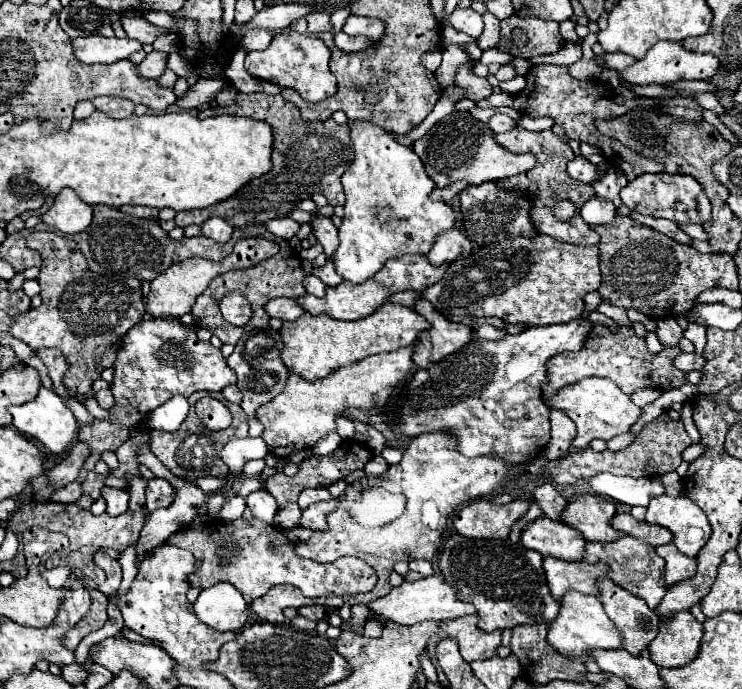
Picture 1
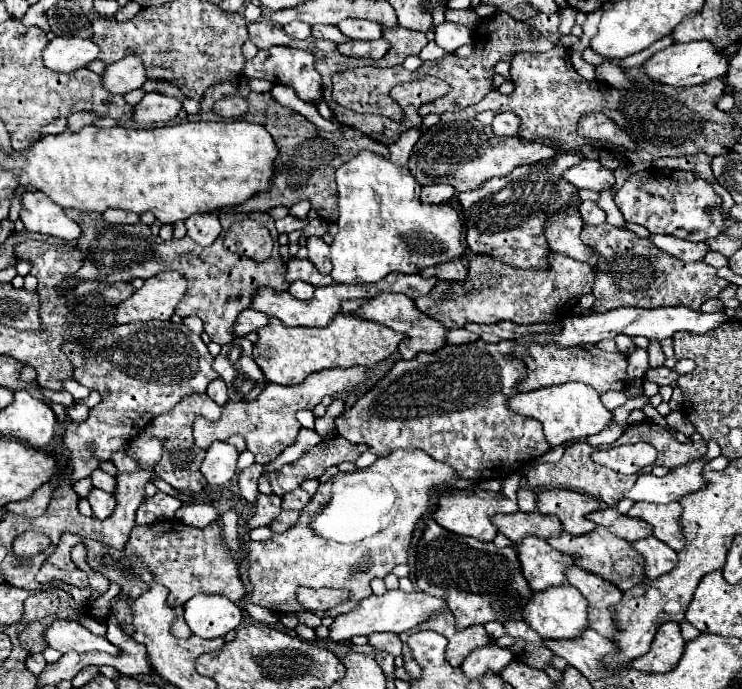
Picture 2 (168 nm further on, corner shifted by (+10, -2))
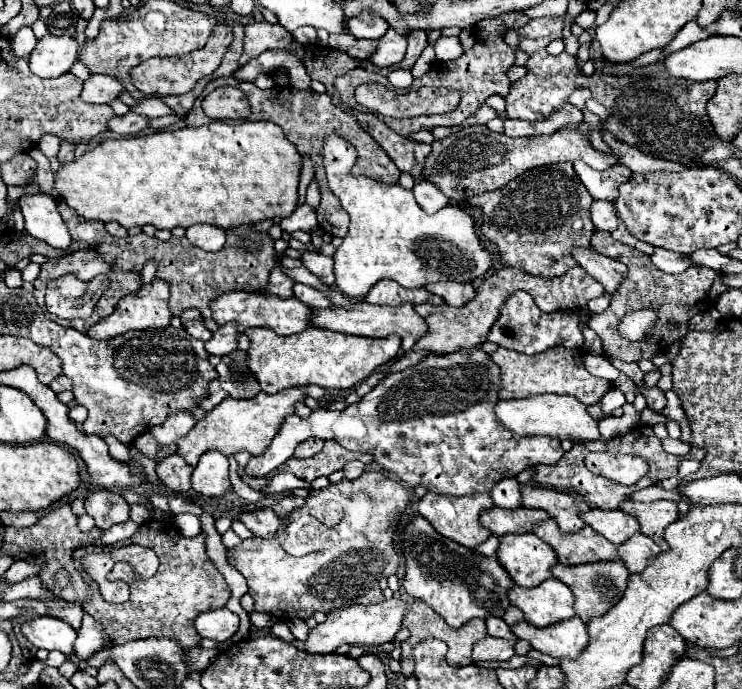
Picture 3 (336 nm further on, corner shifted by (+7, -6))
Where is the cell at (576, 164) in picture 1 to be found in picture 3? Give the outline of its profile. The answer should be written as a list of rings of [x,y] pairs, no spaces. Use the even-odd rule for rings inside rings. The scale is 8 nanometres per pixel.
[[[575,161],[573,167],[593,199],[613,201],[619,195],[619,185],[631,177],[631,171],[623,165],[613,165],[605,171],[595,171],[587,167],[583,161]]]

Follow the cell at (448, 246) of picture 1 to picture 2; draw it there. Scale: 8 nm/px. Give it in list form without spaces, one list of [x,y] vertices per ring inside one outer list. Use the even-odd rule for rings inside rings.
[[[456,261],[456,263],[442,263],[440,267],[432,267],[428,271],[422,271],[420,275],[424,275],[424,279],[438,277],[442,281],[464,281],[468,277],[468,271],[462,265],[462,261]]]

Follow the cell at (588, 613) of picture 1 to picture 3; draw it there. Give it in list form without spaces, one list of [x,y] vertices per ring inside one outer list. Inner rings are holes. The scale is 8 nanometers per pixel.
[[[547,579],[533,589],[523,589],[523,587],[511,589],[511,605],[519,607],[525,613],[525,621],[535,627],[549,627],[575,617],[573,603],[575,603],[575,597],[571,595],[571,589],[557,579]]]

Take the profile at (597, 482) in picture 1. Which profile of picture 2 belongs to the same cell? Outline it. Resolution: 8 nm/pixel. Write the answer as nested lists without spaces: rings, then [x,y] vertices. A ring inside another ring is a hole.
[[[708,441],[707,453],[703,458],[676,467],[674,471],[668,471],[664,477],[654,477],[650,473],[640,475],[636,485],[624,497],[630,497],[632,501],[650,501],[650,503],[678,501],[684,495],[700,491],[706,485],[706,479],[702,477],[703,467],[720,455],[718,443]]]

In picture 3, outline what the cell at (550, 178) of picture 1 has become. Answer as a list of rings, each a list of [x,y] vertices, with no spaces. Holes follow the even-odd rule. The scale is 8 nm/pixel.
[[[573,247],[571,253],[573,253],[573,259],[577,259],[577,265],[581,265],[591,277],[595,277],[605,287],[607,293],[615,293],[615,289],[627,275],[627,267],[623,263],[603,257],[593,249]]]

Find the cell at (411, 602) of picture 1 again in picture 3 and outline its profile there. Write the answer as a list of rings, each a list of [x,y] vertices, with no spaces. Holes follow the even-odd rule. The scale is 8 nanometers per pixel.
[[[383,599],[381,603],[371,605],[351,605],[333,609],[327,615],[327,621],[311,629],[309,639],[305,641],[309,653],[335,653],[341,645],[381,645],[393,641],[395,633],[403,629],[403,617],[407,611],[407,603],[403,599]]]

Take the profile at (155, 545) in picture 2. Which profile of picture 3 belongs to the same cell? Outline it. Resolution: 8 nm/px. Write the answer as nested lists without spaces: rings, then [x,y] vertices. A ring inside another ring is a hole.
[[[151,519],[139,527],[133,539],[123,541],[119,545],[127,545],[133,541],[157,553],[161,561],[159,573],[155,573],[151,579],[138,577],[135,579],[130,565],[126,563],[115,565],[115,569],[109,574],[109,580],[120,579],[129,583],[131,587],[129,601],[121,605],[107,603],[97,589],[93,599],[83,603],[83,609],[103,623],[103,627],[107,629],[107,637],[113,643],[125,643],[125,641],[149,639],[149,637],[157,637],[157,639],[167,637],[167,639],[175,639],[181,647],[199,645],[201,637],[197,635],[193,627],[195,617],[201,611],[225,607],[227,601],[231,599],[231,591],[229,591],[229,585],[225,583],[225,577],[217,571],[213,561],[207,557],[205,533],[197,537],[185,537],[185,535],[179,535],[179,531],[175,531],[173,523]]]

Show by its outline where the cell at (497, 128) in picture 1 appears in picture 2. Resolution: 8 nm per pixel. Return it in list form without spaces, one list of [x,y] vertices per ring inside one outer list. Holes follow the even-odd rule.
[[[498,113],[494,117],[492,129],[496,131],[496,135],[518,135],[520,129],[520,119],[512,113]]]

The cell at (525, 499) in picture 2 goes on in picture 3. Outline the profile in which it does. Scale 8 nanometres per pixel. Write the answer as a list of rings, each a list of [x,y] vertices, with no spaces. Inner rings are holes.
[[[503,479],[499,483],[495,483],[495,487],[491,489],[491,497],[495,501],[497,507],[501,509],[519,509],[521,507],[521,487],[517,483],[517,479]]]

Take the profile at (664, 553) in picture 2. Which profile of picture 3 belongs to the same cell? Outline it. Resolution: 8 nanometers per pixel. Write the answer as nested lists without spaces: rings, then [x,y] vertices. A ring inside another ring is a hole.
[[[637,533],[633,539],[619,545],[619,555],[631,573],[643,573],[649,559],[659,553],[659,545],[653,543],[653,539],[647,539],[647,535],[643,533]]]

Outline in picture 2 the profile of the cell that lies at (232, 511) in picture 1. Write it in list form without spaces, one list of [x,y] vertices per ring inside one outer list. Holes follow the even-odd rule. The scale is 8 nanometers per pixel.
[[[192,503],[192,505],[184,505],[176,511],[174,515],[178,521],[182,521],[184,525],[190,525],[190,527],[206,527],[210,525],[212,521],[216,521],[220,515],[214,507],[210,505],[198,505],[198,503]]]

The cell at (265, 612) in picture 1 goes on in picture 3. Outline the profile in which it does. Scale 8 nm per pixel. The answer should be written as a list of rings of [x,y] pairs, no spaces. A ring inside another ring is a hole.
[[[363,471],[361,477],[357,477],[355,481],[349,481],[349,479],[343,479],[339,483],[333,483],[329,485],[327,489],[317,489],[317,491],[311,491],[305,505],[295,509],[291,515],[287,515],[285,519],[285,525],[281,525],[281,529],[275,533],[275,537],[271,539],[261,539],[261,537],[253,537],[253,539],[245,539],[239,547],[233,547],[229,551],[229,563],[241,573],[245,575],[247,579],[247,585],[249,585],[249,595],[253,597],[255,601],[255,611],[263,611],[263,613],[269,613],[279,617],[279,621],[285,622],[286,619],[290,620],[294,617],[301,617],[301,619],[307,619],[307,617],[313,617],[313,613],[317,611],[323,611],[323,613],[329,613],[331,609],[339,609],[339,607],[349,607],[353,603],[377,603],[383,599],[383,595],[373,595],[373,581],[377,581],[381,577],[381,571],[383,571],[383,577],[389,577],[389,575],[395,575],[397,569],[399,569],[399,557],[395,553],[395,545],[393,545],[393,535],[397,531],[397,523],[401,521],[401,515],[405,513],[405,509],[413,503],[413,493],[397,479],[385,479],[385,473],[383,471]]]

